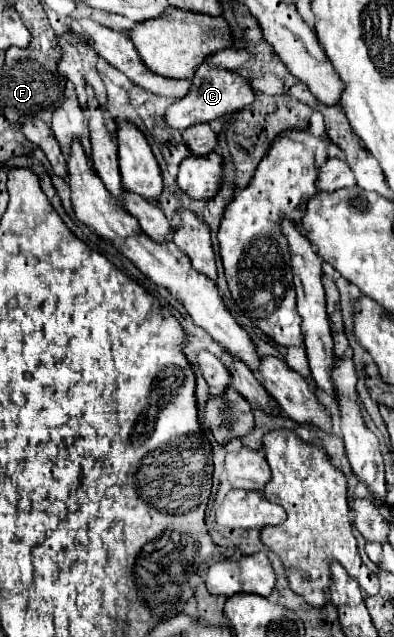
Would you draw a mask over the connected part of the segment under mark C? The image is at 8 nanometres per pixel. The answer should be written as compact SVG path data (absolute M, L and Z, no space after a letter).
M203 63L197 67L195 75L191 77L189 93L185 97L181 97L179 101L175 101L173 105L169 105L163 119L165 119L167 127L183 131L183 129L197 125L197 123L211 123L215 119L221 119L221 117L229 115L229 111L237 111L239 107L247 107L251 101L253 101L253 91L251 91L251 83L247 79L243 79L241 75L237 75L229 69L209 67Z

